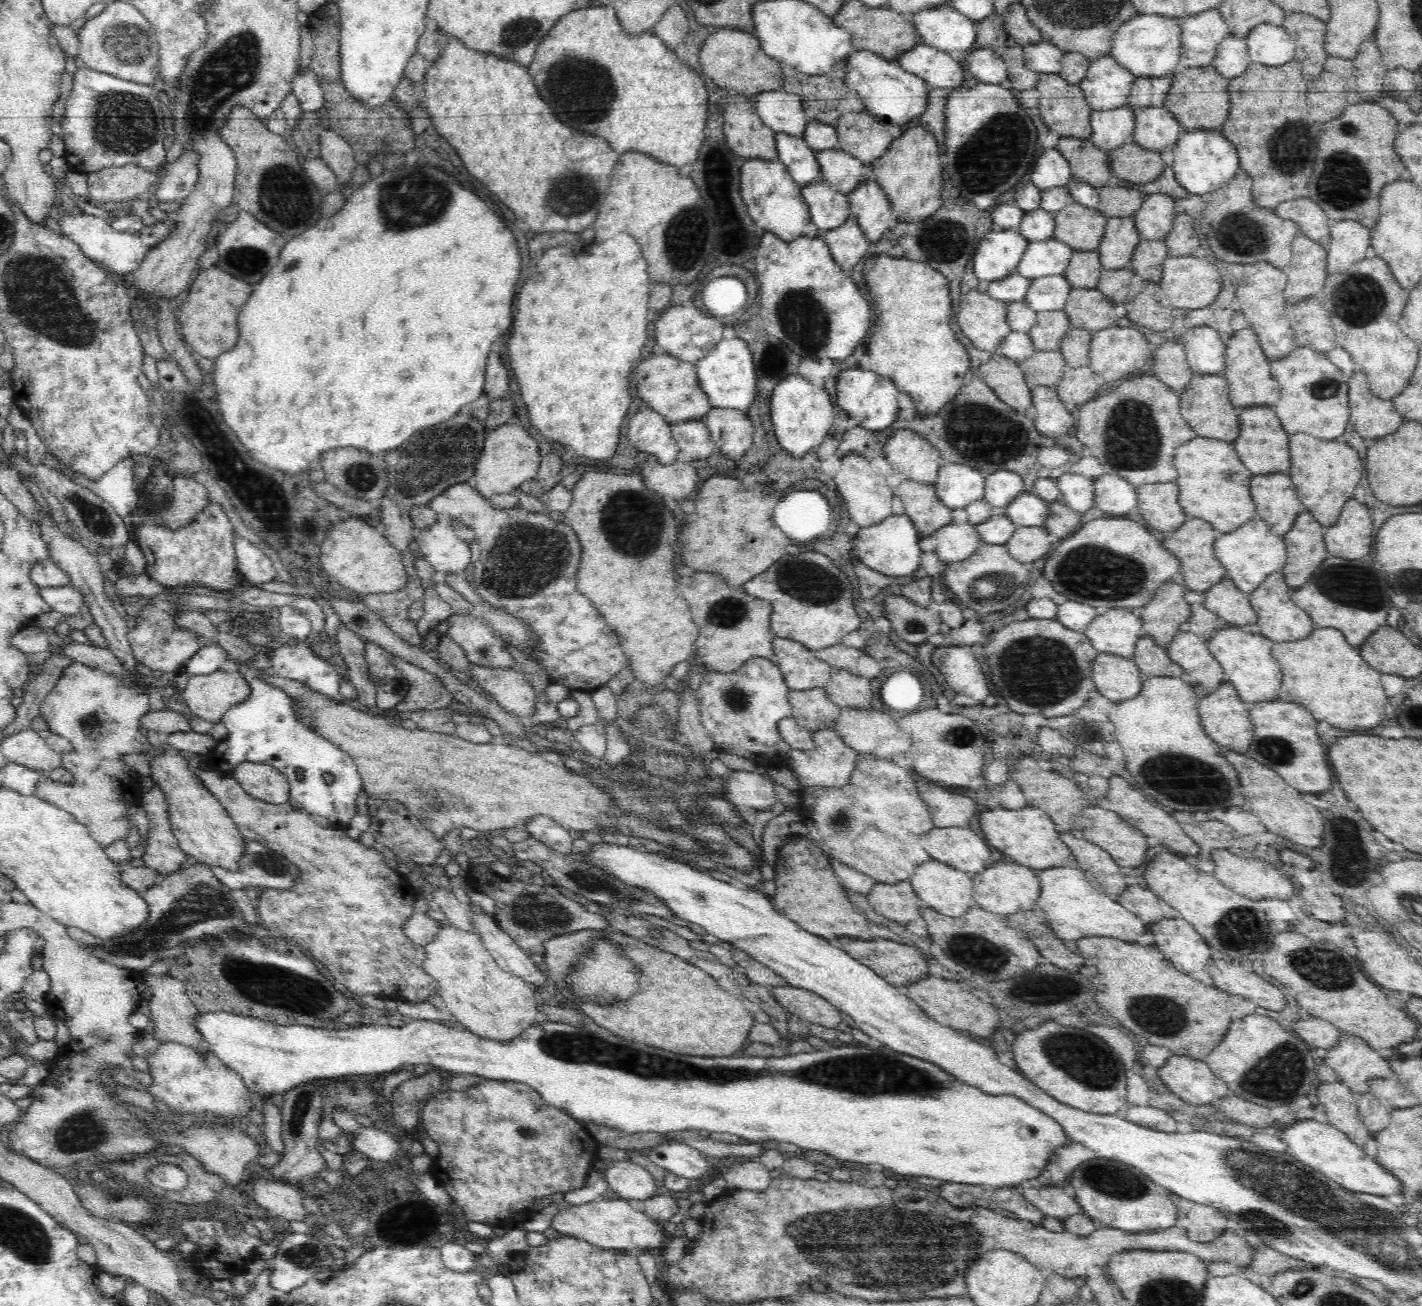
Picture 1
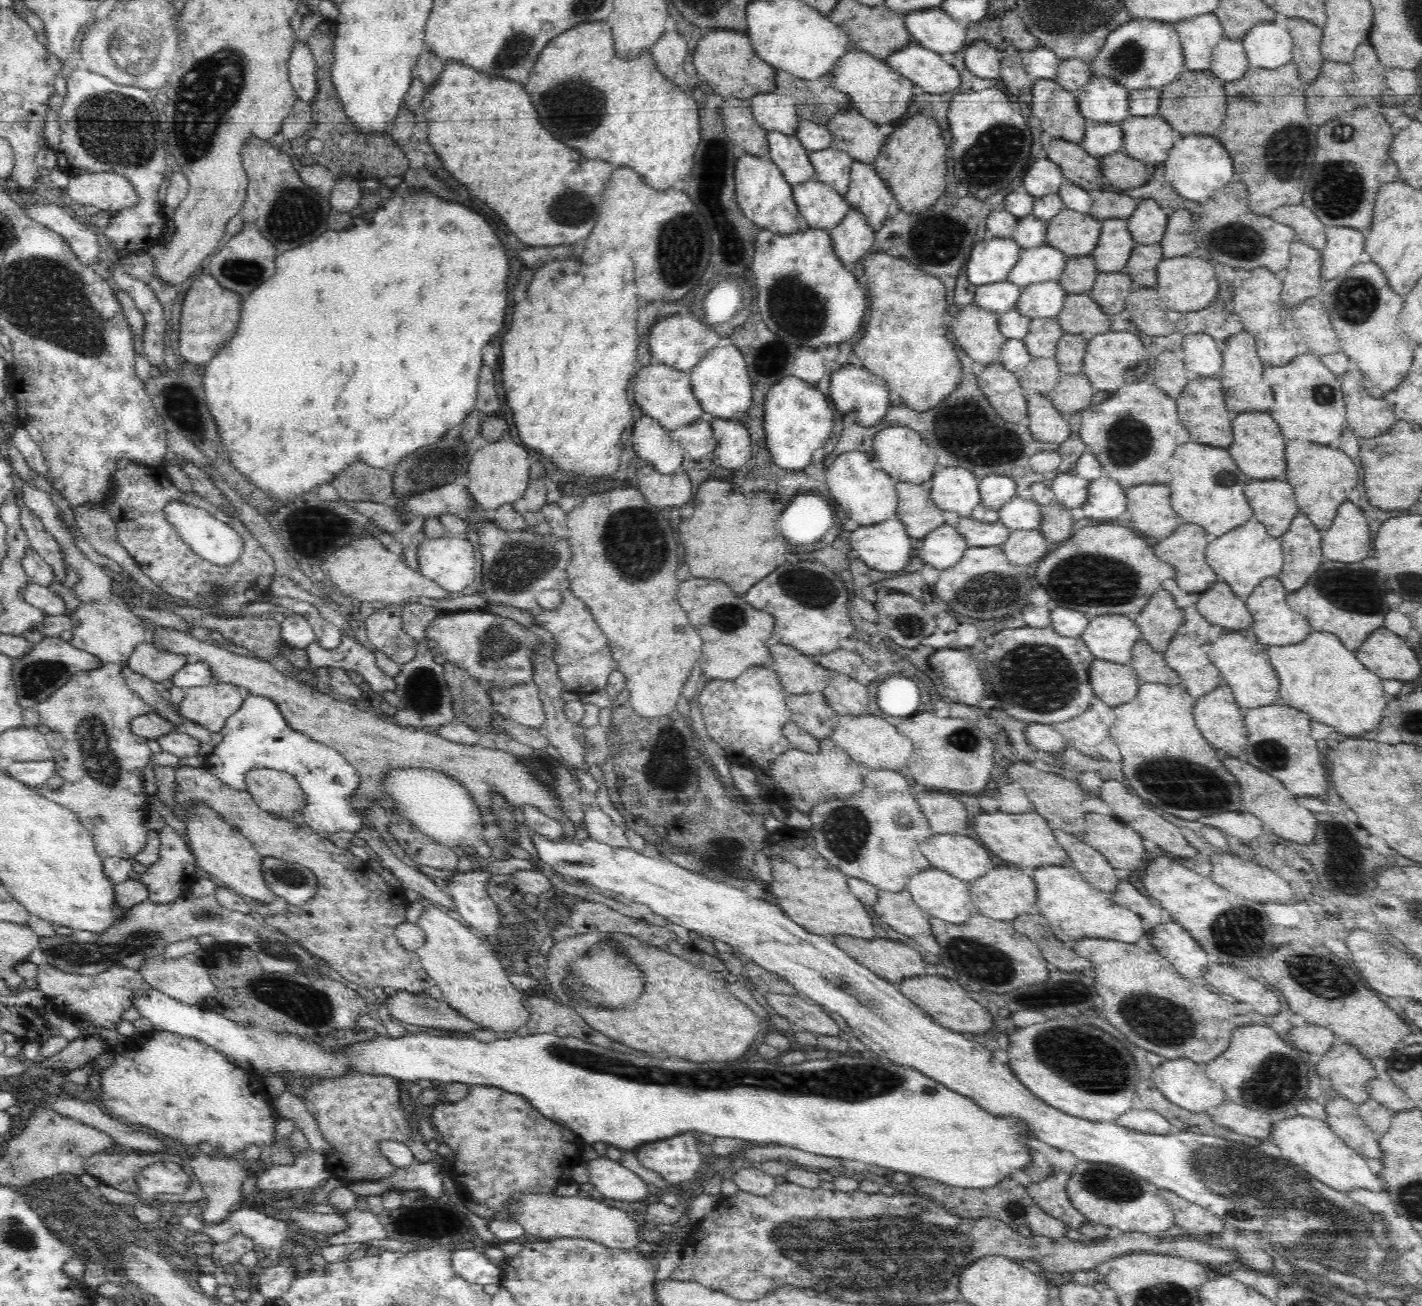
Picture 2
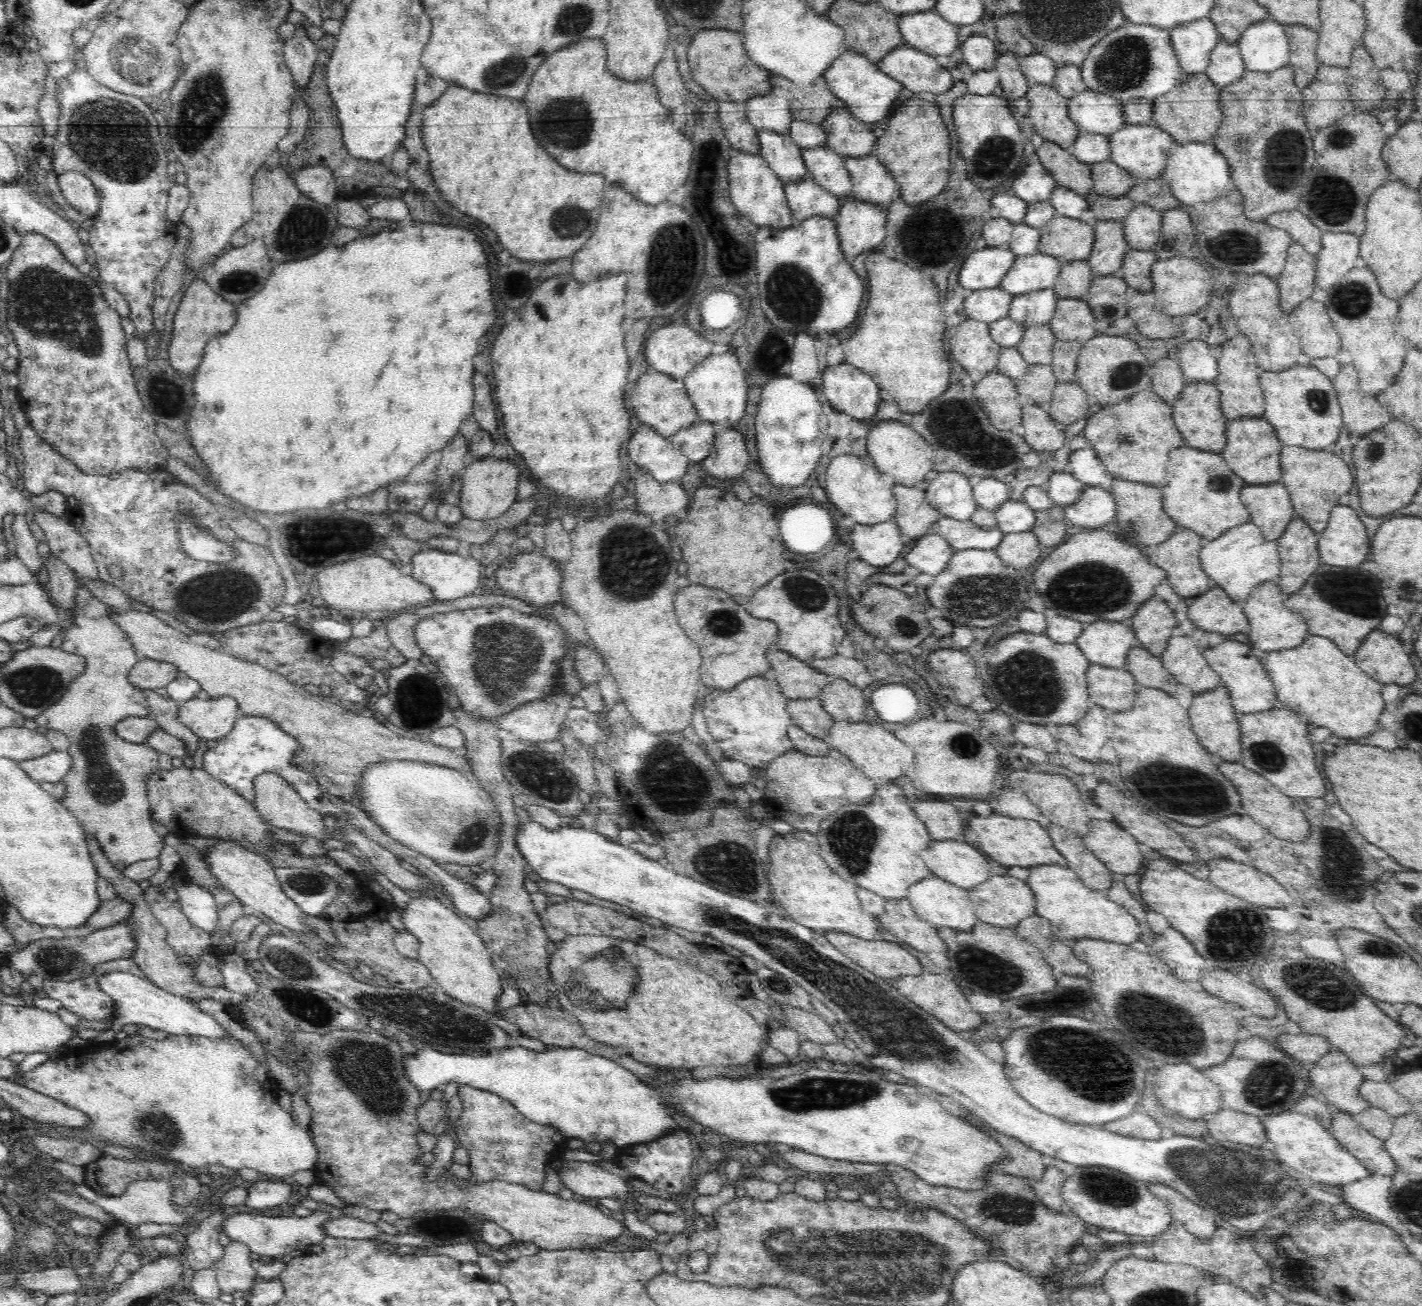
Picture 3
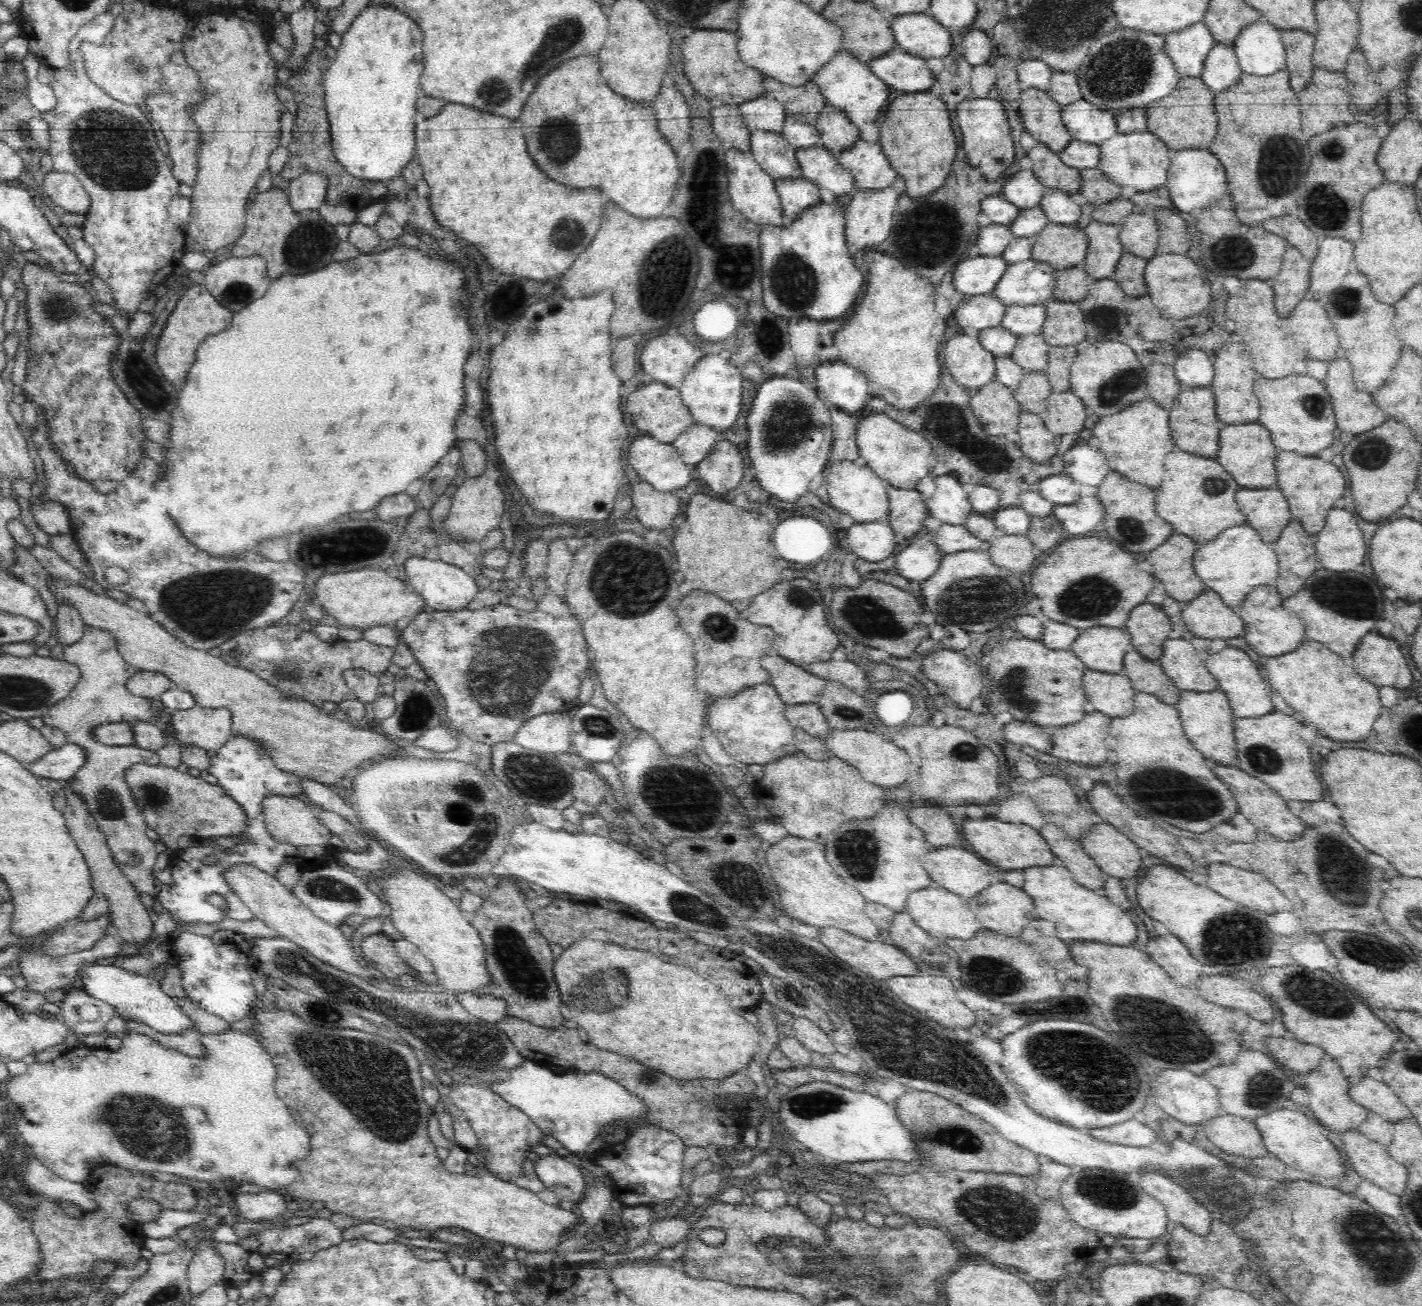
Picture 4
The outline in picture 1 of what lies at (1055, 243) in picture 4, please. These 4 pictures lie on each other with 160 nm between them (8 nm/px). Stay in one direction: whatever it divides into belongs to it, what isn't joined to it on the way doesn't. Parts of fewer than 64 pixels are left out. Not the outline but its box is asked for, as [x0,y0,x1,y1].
[1054,203,1109,251]

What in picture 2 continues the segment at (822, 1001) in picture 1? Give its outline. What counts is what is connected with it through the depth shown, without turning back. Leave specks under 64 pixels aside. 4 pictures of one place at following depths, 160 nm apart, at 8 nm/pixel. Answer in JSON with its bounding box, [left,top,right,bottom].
[764,992,840,1036]

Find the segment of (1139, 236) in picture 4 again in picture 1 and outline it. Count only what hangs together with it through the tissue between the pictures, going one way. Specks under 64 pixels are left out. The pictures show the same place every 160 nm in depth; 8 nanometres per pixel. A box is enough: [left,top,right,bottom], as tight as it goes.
[1132,193,1175,240]

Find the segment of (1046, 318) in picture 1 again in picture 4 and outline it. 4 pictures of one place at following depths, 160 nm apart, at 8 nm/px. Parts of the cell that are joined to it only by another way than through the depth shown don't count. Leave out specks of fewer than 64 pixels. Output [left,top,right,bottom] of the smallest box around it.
[1010,331,1051,373]

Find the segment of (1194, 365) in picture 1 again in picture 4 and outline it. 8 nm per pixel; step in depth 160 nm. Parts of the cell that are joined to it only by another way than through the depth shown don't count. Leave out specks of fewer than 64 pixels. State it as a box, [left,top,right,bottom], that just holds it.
[1172,348,1215,387]

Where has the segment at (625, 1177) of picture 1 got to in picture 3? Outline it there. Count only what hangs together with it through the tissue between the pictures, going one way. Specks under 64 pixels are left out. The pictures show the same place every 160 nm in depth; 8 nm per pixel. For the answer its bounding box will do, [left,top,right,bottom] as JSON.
[555,1161,631,1199]

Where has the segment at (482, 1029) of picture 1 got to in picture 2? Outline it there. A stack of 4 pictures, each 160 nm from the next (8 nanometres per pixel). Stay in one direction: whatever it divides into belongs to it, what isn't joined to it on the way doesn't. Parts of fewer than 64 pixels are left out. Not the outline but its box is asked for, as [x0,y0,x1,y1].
[415,905,530,1033]

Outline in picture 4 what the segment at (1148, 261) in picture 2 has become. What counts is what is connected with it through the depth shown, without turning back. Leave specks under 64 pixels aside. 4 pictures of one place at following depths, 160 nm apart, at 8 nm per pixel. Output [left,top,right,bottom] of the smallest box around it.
[1111,252,1149,297]

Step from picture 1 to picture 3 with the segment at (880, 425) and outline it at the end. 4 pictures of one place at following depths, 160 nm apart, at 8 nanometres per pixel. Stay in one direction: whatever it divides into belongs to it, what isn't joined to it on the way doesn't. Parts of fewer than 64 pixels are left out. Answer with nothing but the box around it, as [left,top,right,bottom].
[822,363,882,420]

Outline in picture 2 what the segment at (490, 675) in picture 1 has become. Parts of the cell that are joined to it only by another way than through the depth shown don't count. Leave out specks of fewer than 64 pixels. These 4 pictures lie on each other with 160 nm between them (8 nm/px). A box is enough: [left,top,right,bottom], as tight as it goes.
[488,683,547,729]

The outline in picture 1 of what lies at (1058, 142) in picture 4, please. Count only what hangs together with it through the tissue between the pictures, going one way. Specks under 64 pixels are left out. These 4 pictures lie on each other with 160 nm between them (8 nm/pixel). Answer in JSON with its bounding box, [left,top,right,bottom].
[1035,73,1092,138]

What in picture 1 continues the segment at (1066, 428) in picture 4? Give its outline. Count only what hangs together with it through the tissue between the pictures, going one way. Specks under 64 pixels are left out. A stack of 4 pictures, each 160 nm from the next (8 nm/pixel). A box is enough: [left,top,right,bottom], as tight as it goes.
[1057,365,1100,412]

